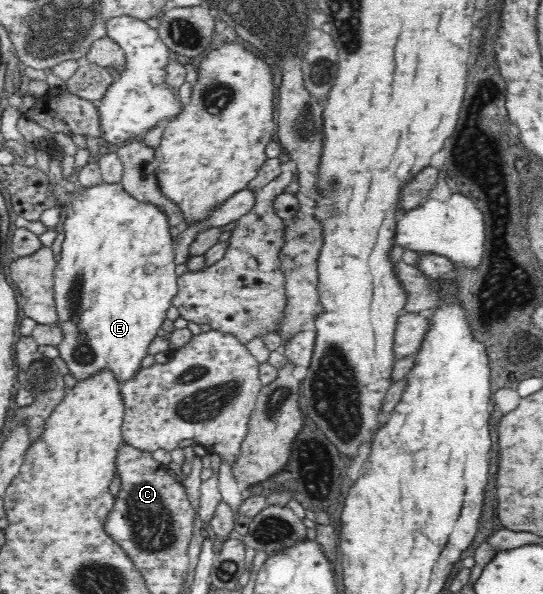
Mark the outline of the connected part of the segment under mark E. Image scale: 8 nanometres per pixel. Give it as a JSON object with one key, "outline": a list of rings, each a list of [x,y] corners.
{"outline":[[[102,182],[90,188],[78,188],[74,194],[70,195],[71,199],[68,206],[62,208],[64,217],[64,241],[62,242],[62,249],[60,260],[57,260],[56,268],[54,269],[53,295],[55,300],[55,307],[57,310],[57,325],[62,329],[63,339],[58,344],[59,356],[67,364],[70,374],[72,374],[78,381],[86,380],[90,376],[94,376],[100,370],[110,370],[117,382],[124,384],[132,378],[136,378],[136,372],[140,372],[141,360],[148,354],[148,346],[154,340],[156,331],[160,330],[162,322],[166,318],[166,311],[170,308],[171,300],[176,296],[178,290],[178,275],[174,272],[176,264],[174,263],[175,250],[172,236],[170,235],[170,225],[168,222],[168,215],[160,209],[160,207],[146,202],[137,201],[130,193],[127,193],[122,187],[122,183],[109,184]]]}

